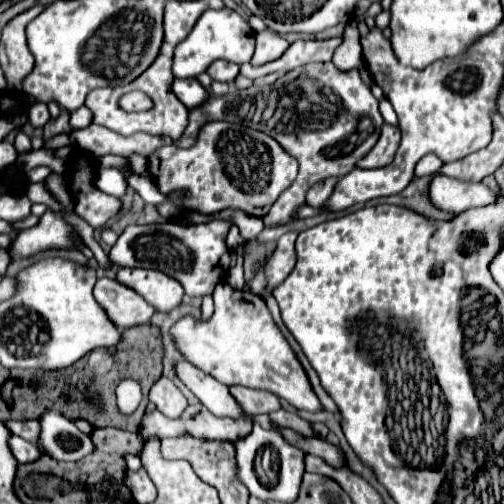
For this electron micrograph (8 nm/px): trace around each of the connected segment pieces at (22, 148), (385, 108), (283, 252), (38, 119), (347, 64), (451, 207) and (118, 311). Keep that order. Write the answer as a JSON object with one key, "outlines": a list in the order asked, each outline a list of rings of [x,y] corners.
{"outlines":[[[[18,126],[18,128],[16,128],[14,146],[18,154],[32,149],[30,137],[24,133],[24,128],[22,128],[22,126]]],[[[386,98],[380,100],[380,114],[382,114],[382,118],[384,118],[386,124],[390,124],[390,126],[396,126],[396,124],[398,124],[398,122],[396,122],[396,112],[394,112],[392,104],[390,104]]],[[[288,232],[278,240],[278,246],[274,250],[274,254],[268,258],[266,266],[264,266],[264,276],[266,276],[266,286],[262,290],[262,298],[272,296],[274,288],[278,284],[284,282],[284,278],[292,272],[294,262],[296,262],[296,252],[294,252],[294,240],[296,240],[296,232]]],[[[38,102],[38,104],[34,104],[34,106],[30,108],[30,116],[28,116],[30,126],[42,128],[48,120],[50,120],[50,114],[48,114],[48,108],[46,108],[44,102]]],[[[348,22],[342,34],[342,44],[334,50],[332,62],[340,66],[342,70],[352,70],[360,68],[362,64],[362,46],[360,46],[360,34],[356,22]]],[[[436,176],[430,186],[430,196],[438,208],[452,214],[492,204],[492,200],[496,198],[496,194],[482,182],[460,182],[450,176]]],[[[100,278],[94,286],[94,298],[106,308],[108,318],[120,330],[148,324],[154,314],[152,304],[114,278]]]]}

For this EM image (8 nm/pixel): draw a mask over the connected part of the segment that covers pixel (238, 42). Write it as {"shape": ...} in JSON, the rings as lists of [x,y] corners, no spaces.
{"shape":[[[230,8],[220,10],[206,10],[198,22],[194,24],[192,32],[182,40],[174,50],[174,76],[176,78],[198,78],[208,66],[216,60],[226,60],[234,64],[244,64],[252,58],[254,52],[254,32],[252,28],[240,18],[238,12]]]}

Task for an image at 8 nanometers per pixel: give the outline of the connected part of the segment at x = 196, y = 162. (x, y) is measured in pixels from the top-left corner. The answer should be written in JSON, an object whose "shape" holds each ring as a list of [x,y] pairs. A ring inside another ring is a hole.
{"shape":[[[208,122],[200,130],[198,142],[192,148],[182,150],[176,146],[164,146],[156,150],[156,154],[148,158],[148,170],[154,176],[154,182],[158,184],[160,192],[168,194],[176,188],[188,190],[190,200],[186,200],[186,208],[190,206],[192,210],[198,210],[202,214],[212,214],[212,212],[226,210],[226,208],[240,208],[250,216],[262,218],[268,214],[268,210],[278,200],[278,196],[284,192],[284,188],[288,188],[296,180],[298,162],[280,144],[276,144],[272,136],[264,132],[244,128],[238,124],[228,124],[228,122]]]}

